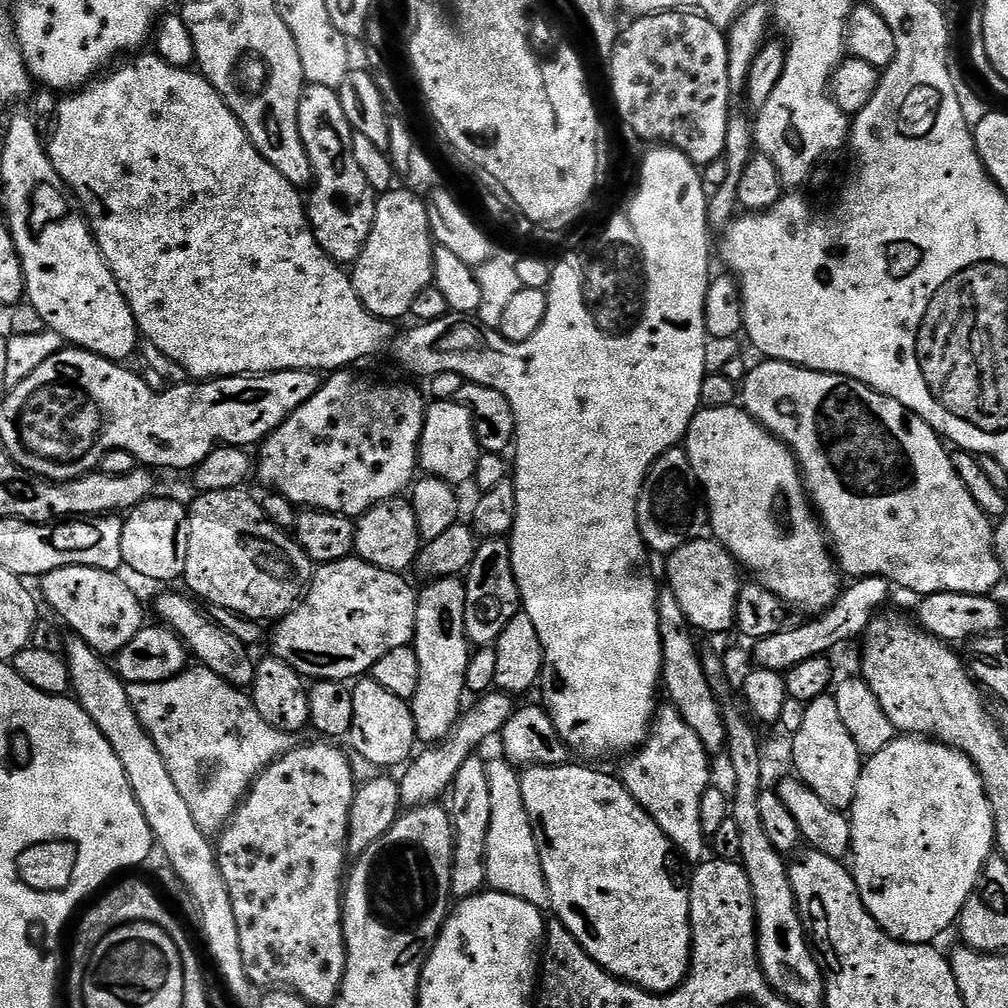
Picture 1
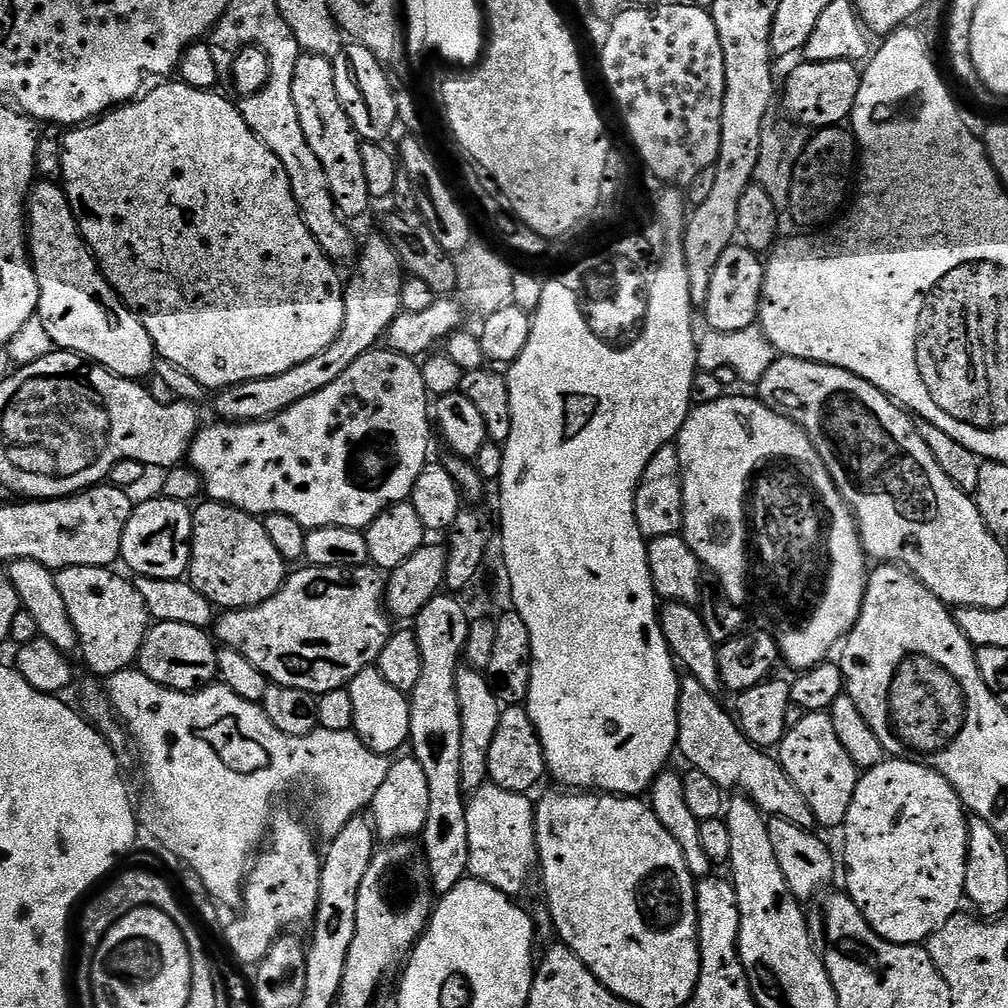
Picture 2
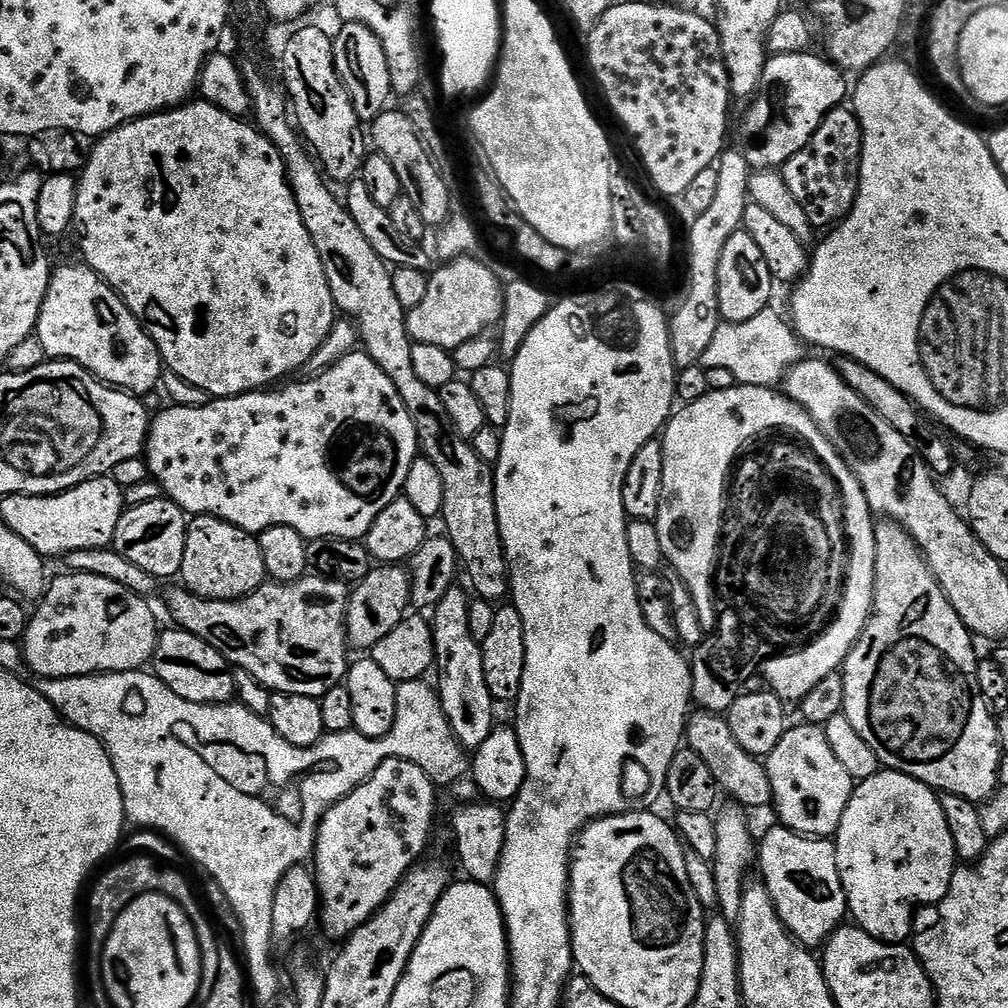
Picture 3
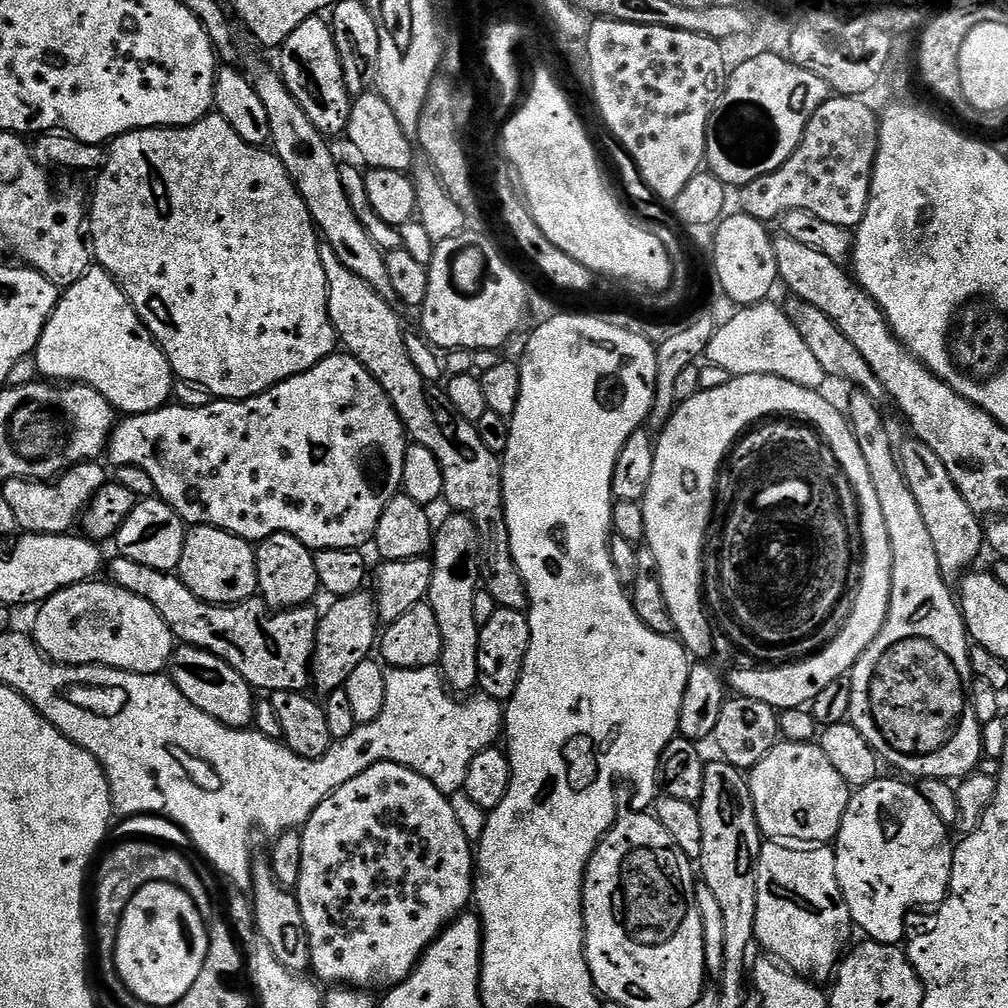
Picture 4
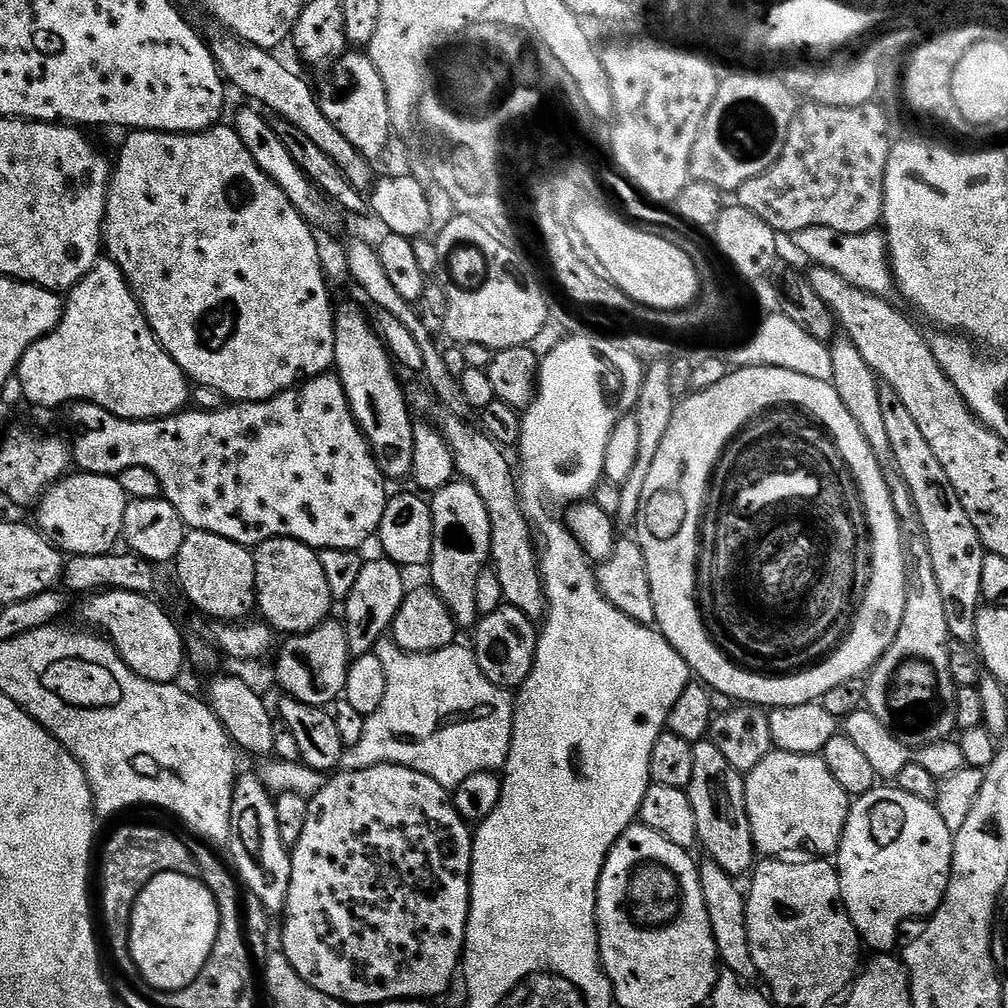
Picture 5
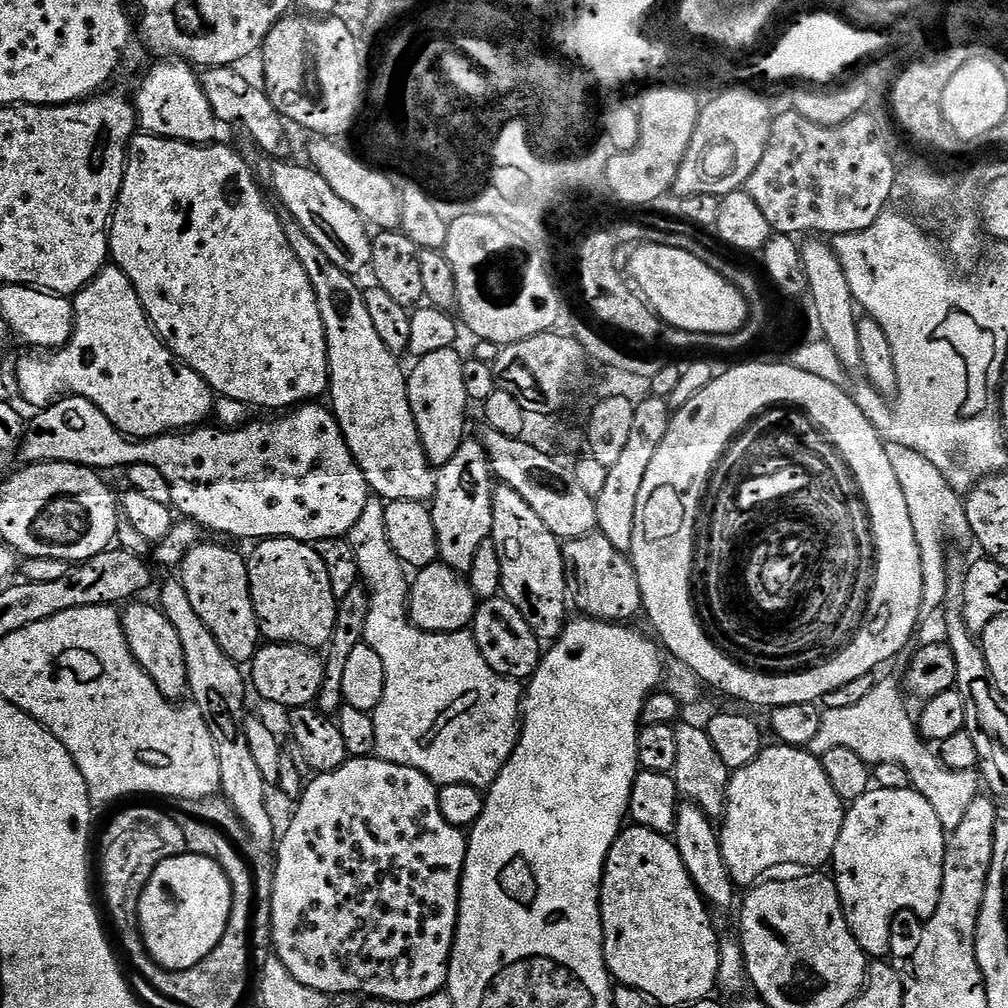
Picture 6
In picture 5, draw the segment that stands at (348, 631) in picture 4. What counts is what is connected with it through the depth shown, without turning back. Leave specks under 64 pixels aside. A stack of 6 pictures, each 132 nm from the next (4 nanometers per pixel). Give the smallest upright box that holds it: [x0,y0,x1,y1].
[275,618,350,708]

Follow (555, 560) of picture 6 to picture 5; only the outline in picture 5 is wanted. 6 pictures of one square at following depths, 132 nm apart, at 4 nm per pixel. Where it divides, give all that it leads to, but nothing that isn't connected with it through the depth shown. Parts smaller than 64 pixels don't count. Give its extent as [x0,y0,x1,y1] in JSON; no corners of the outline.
[438,414,548,622]

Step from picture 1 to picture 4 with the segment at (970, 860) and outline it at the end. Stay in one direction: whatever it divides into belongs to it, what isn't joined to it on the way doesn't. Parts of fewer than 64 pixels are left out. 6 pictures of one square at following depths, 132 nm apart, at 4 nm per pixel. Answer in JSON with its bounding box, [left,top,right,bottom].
[834,778,953,945]

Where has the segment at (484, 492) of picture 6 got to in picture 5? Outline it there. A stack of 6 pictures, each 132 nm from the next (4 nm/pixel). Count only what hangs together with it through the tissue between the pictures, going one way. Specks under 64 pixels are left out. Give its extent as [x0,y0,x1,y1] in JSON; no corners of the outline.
[430,478,492,629]

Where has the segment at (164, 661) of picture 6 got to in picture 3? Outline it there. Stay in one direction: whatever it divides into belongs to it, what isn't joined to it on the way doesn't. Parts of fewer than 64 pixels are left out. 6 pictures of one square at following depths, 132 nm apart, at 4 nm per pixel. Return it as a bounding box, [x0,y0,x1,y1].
[22,572,158,680]

